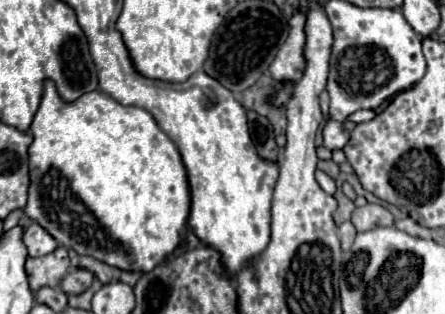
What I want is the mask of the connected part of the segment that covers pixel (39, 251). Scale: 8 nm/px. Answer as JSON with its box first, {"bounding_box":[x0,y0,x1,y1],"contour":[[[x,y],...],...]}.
{"bounding_box":[23,222,57,256],"contour":[[[33,222],[25,234],[23,234],[23,244],[27,246],[27,252],[29,256],[45,256],[49,254],[51,250],[57,248],[57,242],[37,224]]]}

